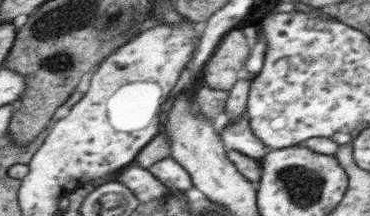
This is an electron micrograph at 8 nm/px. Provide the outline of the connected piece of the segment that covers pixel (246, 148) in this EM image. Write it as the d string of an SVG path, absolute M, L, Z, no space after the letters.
M245 116L227 122L218 131L218 136L224 149L238 151L254 160L259 161L270 150L251 133L248 119Z

